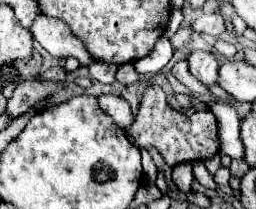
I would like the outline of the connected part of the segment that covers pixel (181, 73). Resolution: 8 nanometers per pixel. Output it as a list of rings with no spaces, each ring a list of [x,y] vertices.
[[[186,59],[178,61],[178,63],[172,67],[172,75],[174,75],[180,83],[184,83],[184,85],[190,89],[190,93],[204,95],[204,97],[210,95],[210,91],[206,89],[206,85],[200,83],[200,81],[198,81],[190,71],[188,71],[188,61],[186,61]]]

